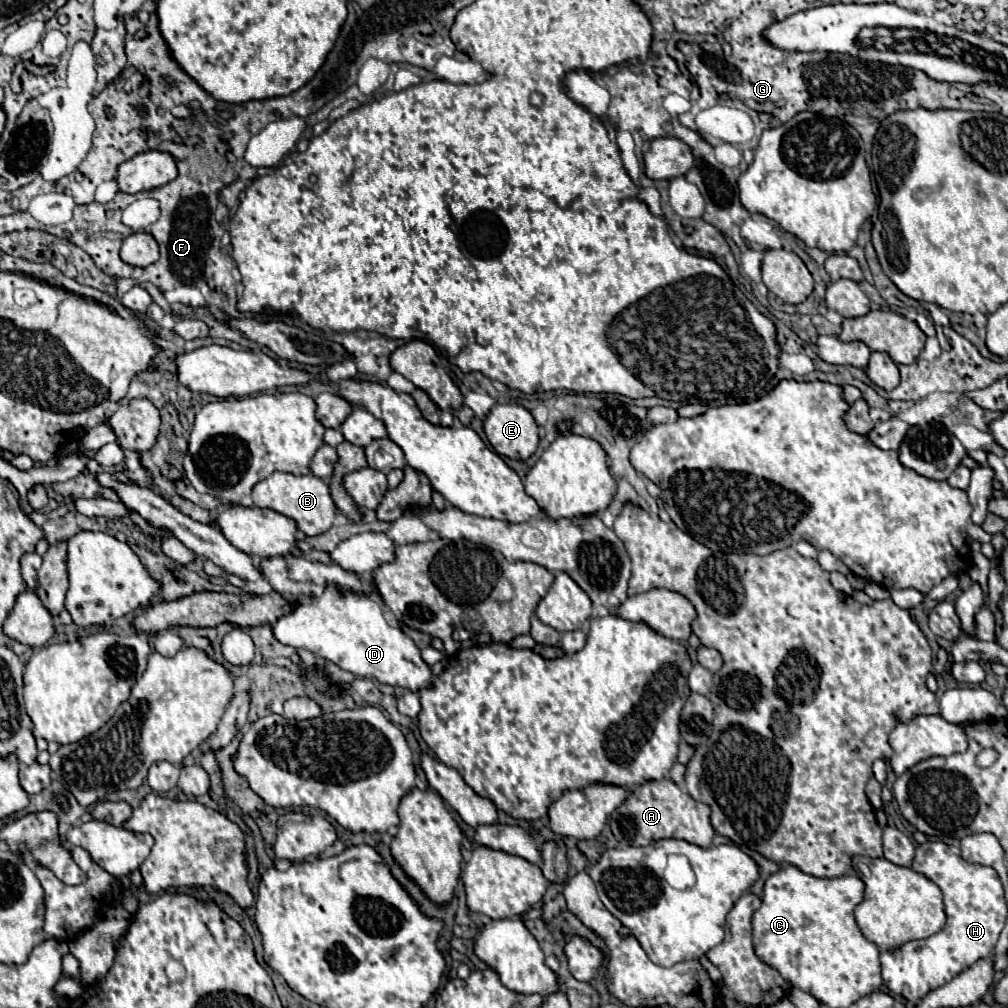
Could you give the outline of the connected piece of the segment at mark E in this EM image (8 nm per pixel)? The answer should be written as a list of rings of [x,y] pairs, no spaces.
[[[495,404],[485,418],[485,434],[497,454],[527,460],[539,444],[539,426],[519,404]]]

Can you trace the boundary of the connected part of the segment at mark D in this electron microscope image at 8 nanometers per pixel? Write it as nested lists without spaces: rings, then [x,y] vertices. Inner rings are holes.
[[[329,584],[319,598],[299,598],[293,614],[275,622],[273,634],[281,644],[305,648],[319,658],[335,662],[339,668],[361,678],[377,678],[381,684],[401,686],[411,692],[433,686],[433,672],[421,658],[415,642],[399,628],[389,626],[377,600],[349,592],[341,596],[337,586]]]

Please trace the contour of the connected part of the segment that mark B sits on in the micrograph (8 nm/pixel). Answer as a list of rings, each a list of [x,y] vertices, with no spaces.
[[[273,472],[269,478],[261,480],[253,488],[253,502],[259,508],[269,508],[287,518],[293,518],[299,530],[303,530],[307,536],[319,536],[327,532],[337,512],[337,506],[333,504],[333,498],[329,494],[329,486],[317,476],[293,476],[293,474]]]

